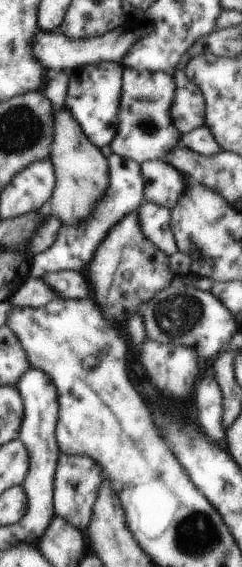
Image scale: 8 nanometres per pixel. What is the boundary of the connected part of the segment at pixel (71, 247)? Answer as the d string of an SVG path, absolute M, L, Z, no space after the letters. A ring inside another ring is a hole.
M114 153L107 157L107 160L109 163L109 188L97 203L93 216L82 227L62 227L56 243L48 251L44 251L40 255L33 255L30 264L32 277L42 277L44 273L60 271L60 269L80 271L82 267L86 267L88 261L92 259L98 243L106 237L116 221L120 221L126 213L130 213L132 209L136 209L144 201L142 197L144 197L145 183L141 164Z

